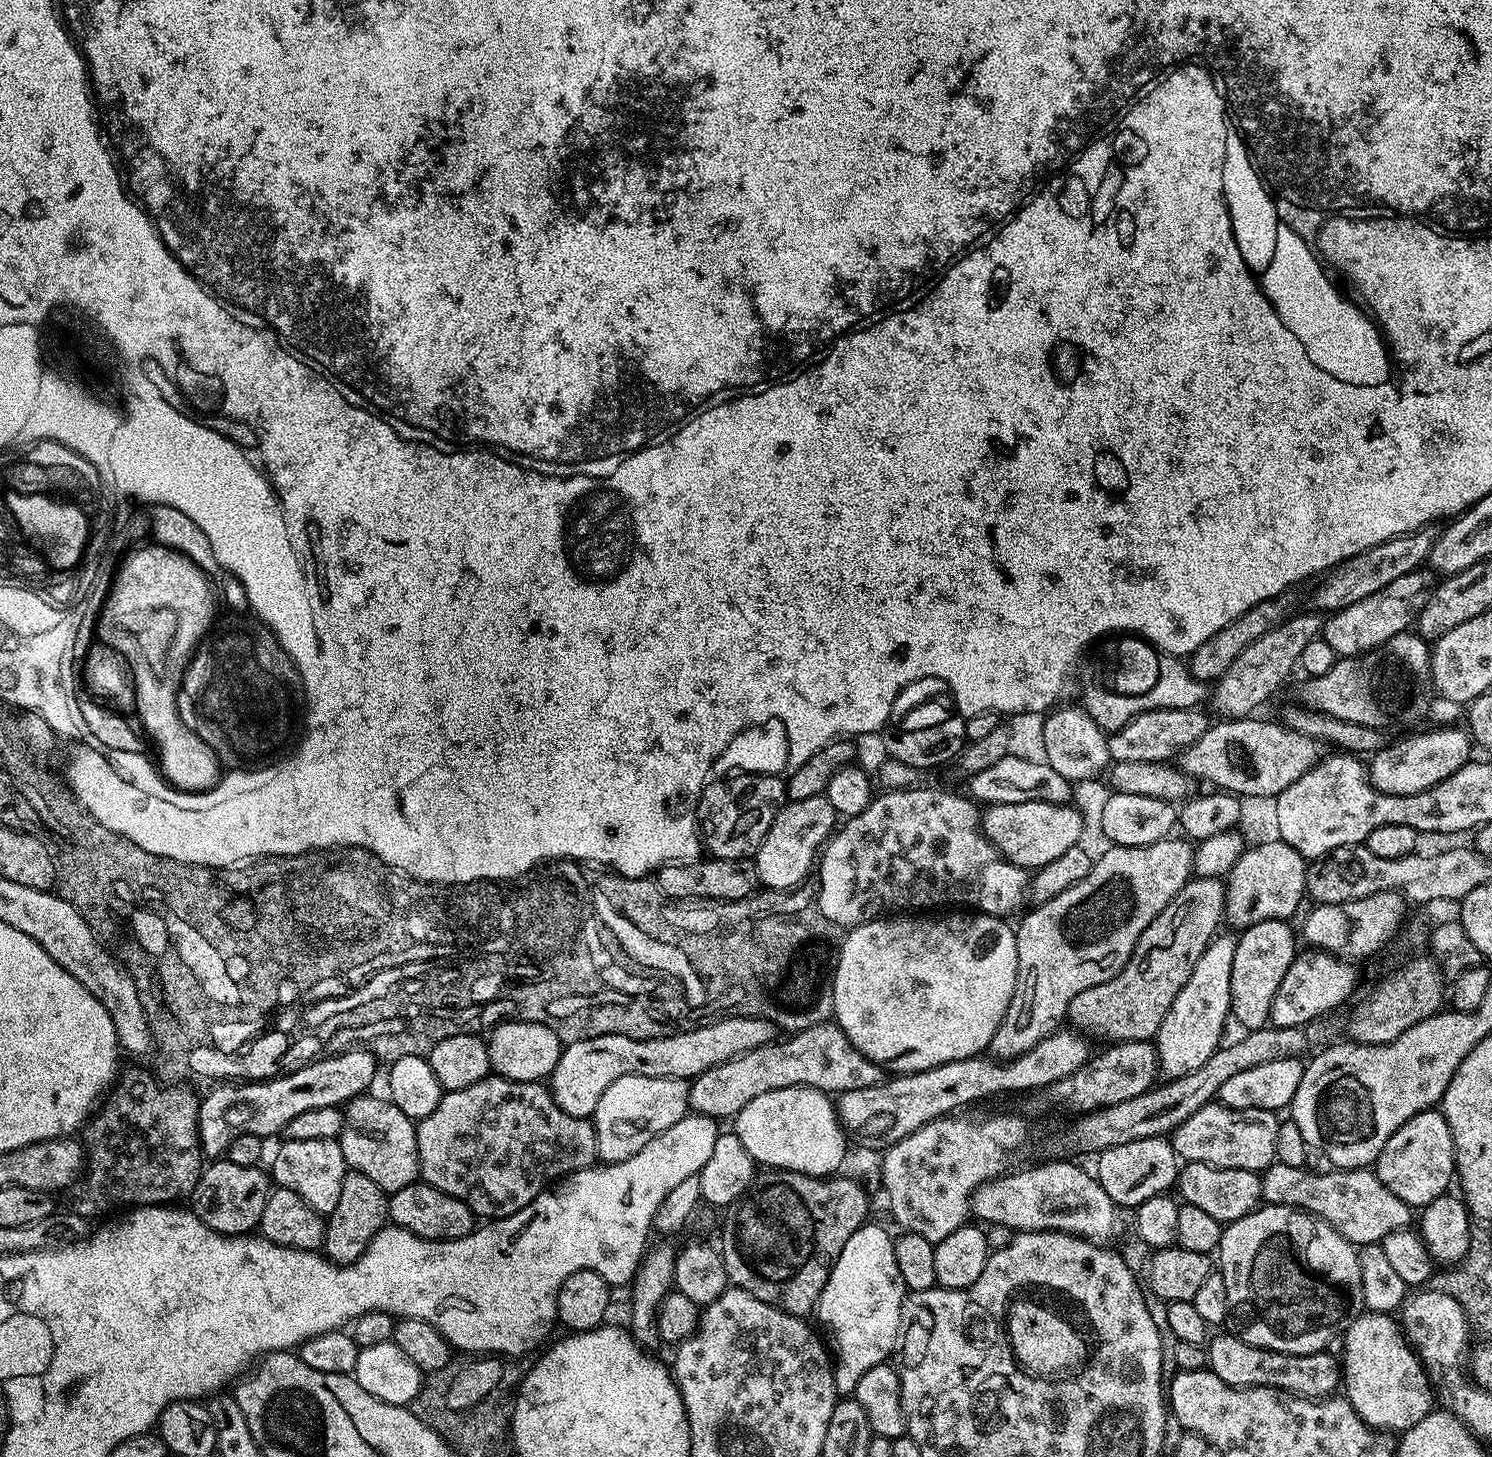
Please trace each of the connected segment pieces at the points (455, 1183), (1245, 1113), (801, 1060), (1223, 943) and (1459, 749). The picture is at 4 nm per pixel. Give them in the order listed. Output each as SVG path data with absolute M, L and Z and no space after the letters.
M489 1074L484 1079L474 1082L474 1086L466 1086L462 1090L454 1090L453 1092L445 1091L438 1102L438 1110L434 1110L434 1114L426 1114L426 1118L422 1118L416 1124L416 1141L418 1142L420 1176L423 1183L442 1190L442 1194L450 1194L454 1198L466 1202L466 1206L470 1206L470 1210L476 1213L477 1217L491 1218L492 1220L501 1220L503 1216L509 1216L522 1210L522 1206L526 1206L534 1198L538 1198L538 1194L549 1187L550 1182L567 1176L569 1172L587 1168L597 1159L596 1131L591 1119L571 1116L563 1112L554 1102L551 1091L543 1083L535 1080L530 1082L506 1080L495 1074Z
M1213 1102L1194 1110L1180 1126L1170 1133L1172 1149L1184 1162L1202 1162L1219 1168L1250 1170L1263 1173L1277 1163L1276 1151L1280 1148L1280 1124L1277 1113L1247 1108L1234 1110L1225 1104Z
M809 1023L807 1028L793 1031L789 1040L777 1039L775 1044L758 1046L758 1050L750 1050L746 1054L738 1054L721 1064L715 1064L710 1070L706 1070L702 1075L695 1077L688 1085L688 1103L693 1113L702 1116L736 1117L750 1102L750 1098L758 1098L758 1094L770 1094L770 1090L782 1090L783 1088L816 1088L819 1092L829 1094L839 1094L850 1090L866 1090L870 1086L881 1083L885 1079L885 1069L875 1064L846 1034L835 1024Z
M1217 934L1208 943L1202 958L1198 958L1198 966L1194 966L1194 974L1190 974L1186 986L1178 990L1178 998L1174 998L1174 1006L1170 1006L1154 1038L1160 1070L1167 1079L1173 1080L1190 1074L1190 1070L1198 1070L1198 1066L1214 1055L1225 1039L1224 1023L1229 1023L1232 1010L1230 982L1237 937L1224 935Z
M1463 727L1460 728L1436 728L1433 732L1420 732L1417 736L1408 736L1405 740L1389 743L1388 747L1381 752L1375 753L1367 765L1368 776L1372 780L1372 785L1380 792L1386 794L1414 794L1450 778L1463 766L1469 763L1471 752L1474 752L1474 741Z

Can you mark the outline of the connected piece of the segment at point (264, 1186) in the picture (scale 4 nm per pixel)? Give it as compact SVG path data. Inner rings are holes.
M216 1158L200 1173L190 1193L190 1210L223 1236L242 1236L259 1229L262 1209L270 1191L270 1176L263 1167L238 1166L227 1158Z

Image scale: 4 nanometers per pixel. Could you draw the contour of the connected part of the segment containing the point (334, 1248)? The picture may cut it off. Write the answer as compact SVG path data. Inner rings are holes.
M349 1170L342 1182L342 1195L338 1206L327 1213L324 1226L323 1255L336 1264L353 1264L370 1246L370 1242L385 1227L388 1220L388 1196L366 1174Z

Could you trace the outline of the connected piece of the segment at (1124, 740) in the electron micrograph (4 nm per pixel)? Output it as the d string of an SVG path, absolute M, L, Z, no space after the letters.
M1183 708L1174 710L1150 710L1138 714L1126 726L1122 726L1117 732L1108 736L1110 754L1115 762L1165 762L1173 761L1179 757L1210 726L1210 720L1203 716L1200 708Z

